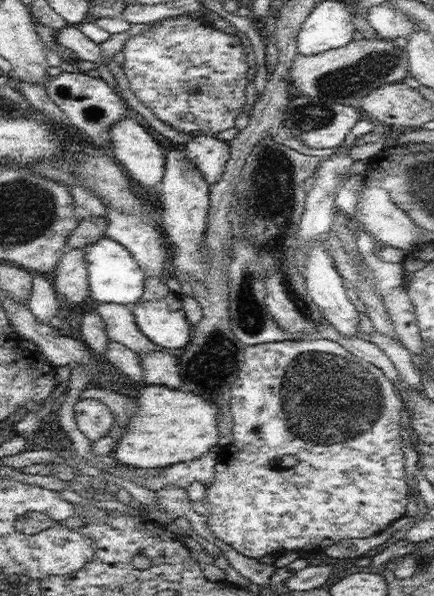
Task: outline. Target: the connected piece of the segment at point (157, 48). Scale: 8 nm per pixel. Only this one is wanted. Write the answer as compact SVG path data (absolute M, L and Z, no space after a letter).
M174 16L127 40L122 52L125 58L122 68L132 92L151 109L155 117L177 131L186 134L202 131L203 134L216 135L234 127L237 116L247 103L248 55L239 38L233 34L205 26L187 16Z

